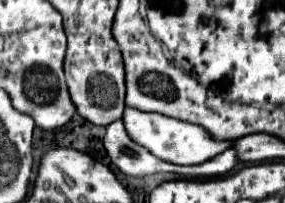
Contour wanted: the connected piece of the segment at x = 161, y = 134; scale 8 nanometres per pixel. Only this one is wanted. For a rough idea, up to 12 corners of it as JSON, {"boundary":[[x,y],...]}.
{"boundary":[[125,108],[131,140],[171,164],[201,164],[231,142],[201,126]]}

